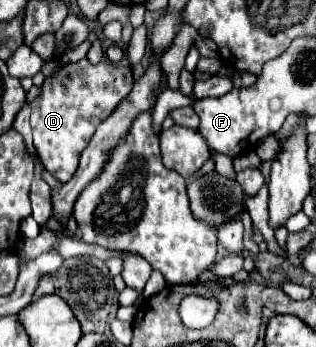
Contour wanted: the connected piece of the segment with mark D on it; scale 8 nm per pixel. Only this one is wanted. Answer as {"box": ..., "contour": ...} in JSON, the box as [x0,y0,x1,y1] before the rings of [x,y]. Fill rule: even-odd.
{"box":[30,58,134,184],"contour":[[[88,58],[74,64],[64,64],[54,76],[46,78],[40,96],[32,102],[30,124],[34,132],[34,148],[44,168],[56,180],[64,184],[74,176],[80,152],[86,148],[98,124],[114,112],[114,108],[130,94],[132,86],[134,76],[128,64],[100,62],[94,66]]]}

